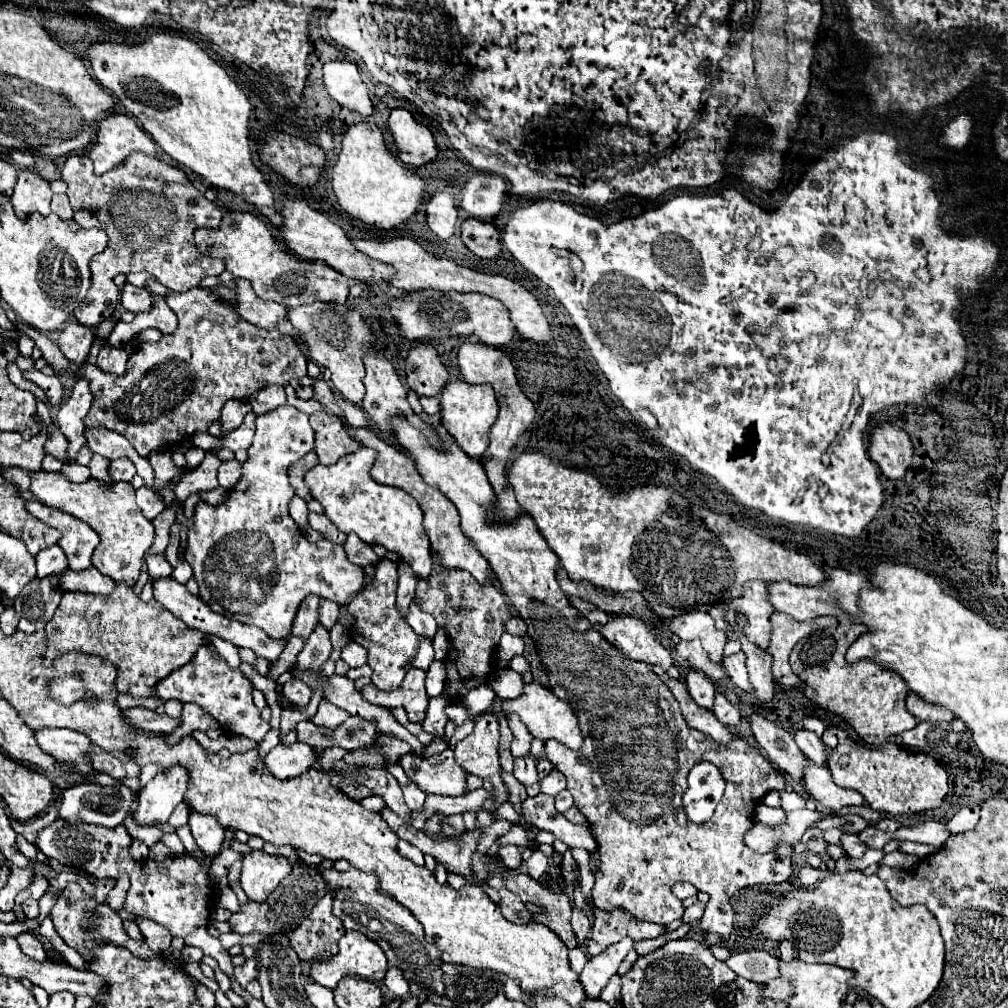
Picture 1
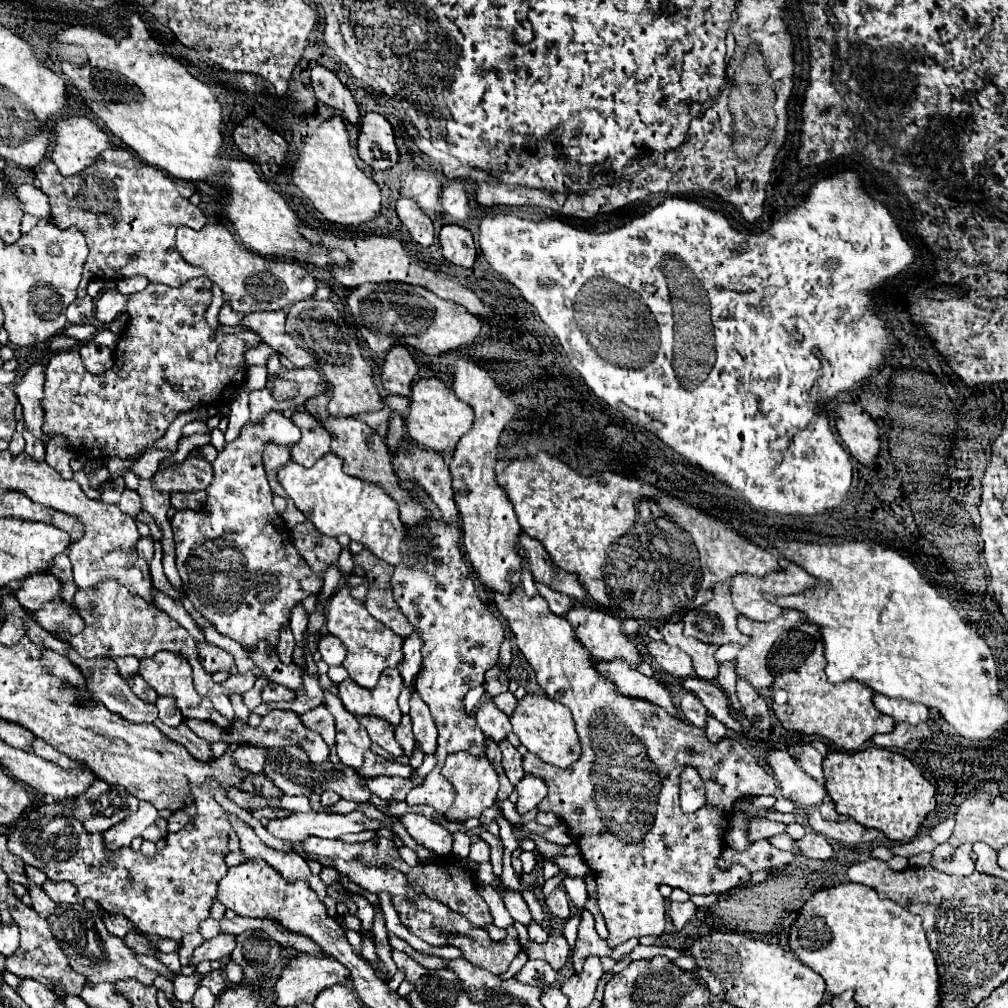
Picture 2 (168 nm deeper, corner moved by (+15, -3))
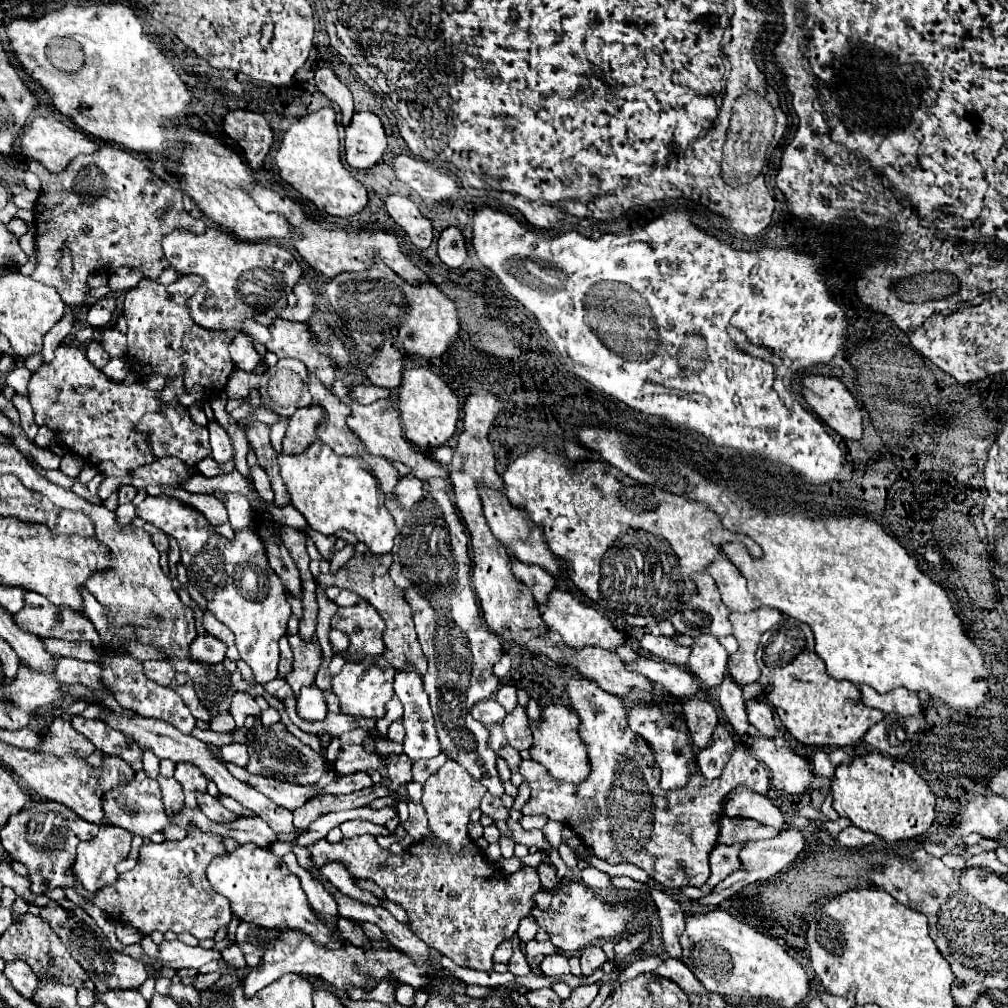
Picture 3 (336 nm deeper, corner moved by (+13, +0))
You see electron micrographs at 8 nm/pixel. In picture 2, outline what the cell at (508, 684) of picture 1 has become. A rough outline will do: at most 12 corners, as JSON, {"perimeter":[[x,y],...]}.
{"perimeter":[[512,692],[494,696],[492,702],[512,716],[516,698]]}

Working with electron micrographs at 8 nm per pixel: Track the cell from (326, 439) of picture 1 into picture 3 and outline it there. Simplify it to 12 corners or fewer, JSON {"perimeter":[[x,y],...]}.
{"perimeter":[[322,407],[298,409],[284,435],[284,453],[298,455],[316,441]]}

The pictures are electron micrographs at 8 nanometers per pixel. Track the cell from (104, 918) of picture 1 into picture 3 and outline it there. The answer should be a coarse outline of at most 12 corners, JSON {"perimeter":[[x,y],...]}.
{"perimeter":[[80,907],[40,909],[100,993],[138,989],[144,965],[118,953]]}

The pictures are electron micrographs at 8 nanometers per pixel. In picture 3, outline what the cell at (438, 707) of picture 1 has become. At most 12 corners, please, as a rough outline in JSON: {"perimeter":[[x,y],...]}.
{"perimeter":[[402,719],[388,727],[388,739],[402,743],[404,725]]}

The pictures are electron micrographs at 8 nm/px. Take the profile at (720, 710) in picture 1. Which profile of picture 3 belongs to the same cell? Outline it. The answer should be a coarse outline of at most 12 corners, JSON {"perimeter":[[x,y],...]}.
{"perimeter":[[718,725],[712,745],[696,753],[706,779],[722,773],[736,745],[730,731]]}

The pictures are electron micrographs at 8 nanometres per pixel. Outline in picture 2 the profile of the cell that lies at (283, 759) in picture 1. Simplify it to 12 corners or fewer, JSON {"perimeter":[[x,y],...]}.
{"perimeter":[[238,748],[232,760],[242,770],[264,774],[266,748]]}

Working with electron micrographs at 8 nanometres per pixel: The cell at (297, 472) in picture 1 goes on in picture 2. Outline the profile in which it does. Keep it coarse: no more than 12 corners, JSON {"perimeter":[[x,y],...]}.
{"perimeter":[[274,444],[264,448],[264,470],[274,494],[288,498],[276,472],[288,464],[290,450]]}

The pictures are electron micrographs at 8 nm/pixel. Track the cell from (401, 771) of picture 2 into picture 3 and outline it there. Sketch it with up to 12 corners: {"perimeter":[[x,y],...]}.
{"perimeter":[[342,745],[332,765],[338,775],[380,769],[384,757],[362,745]]}

